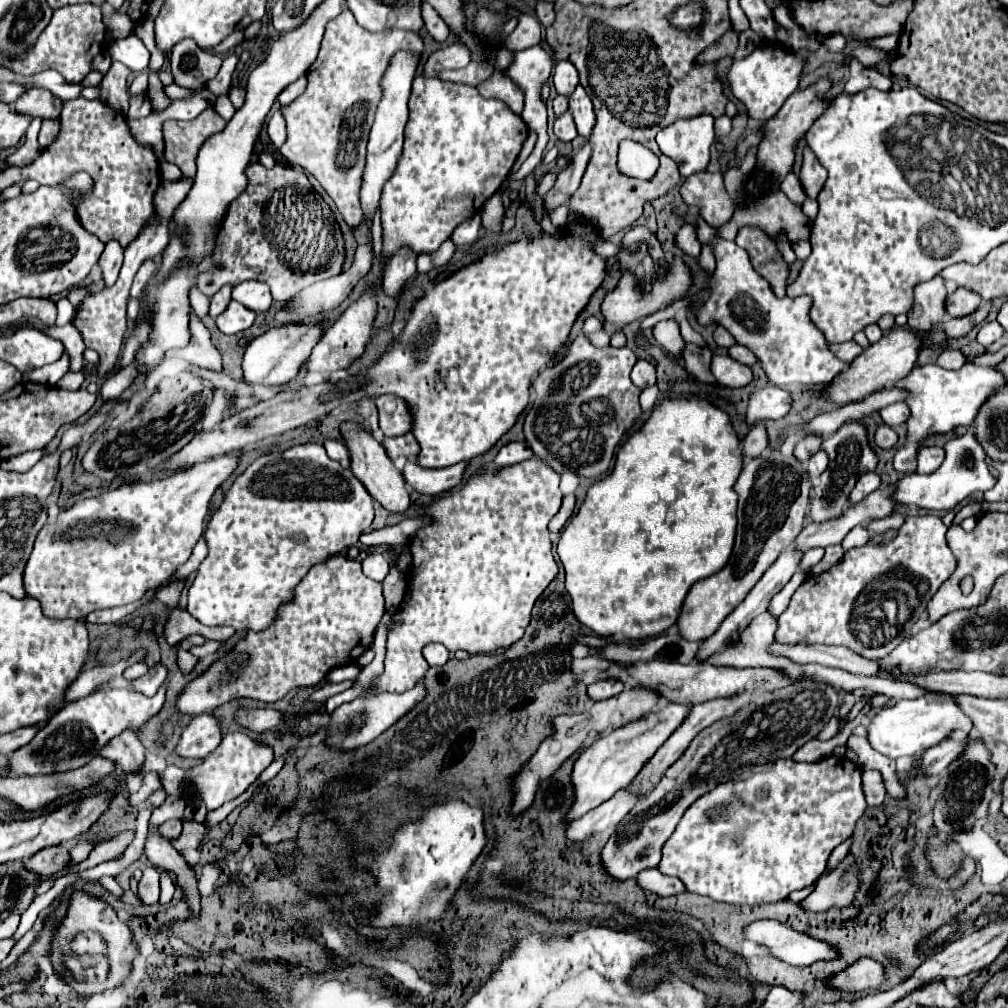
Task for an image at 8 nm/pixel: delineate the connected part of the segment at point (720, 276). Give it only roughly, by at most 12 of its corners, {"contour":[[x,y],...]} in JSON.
{"contour":[[736,242],[716,252],[712,296],[690,308],[758,354],[776,386],[830,384],[848,364],[810,322],[812,300],[776,298]]}

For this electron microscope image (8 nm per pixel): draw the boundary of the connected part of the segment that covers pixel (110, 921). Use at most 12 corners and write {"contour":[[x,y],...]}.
{"contour":[[72,892],[56,942],[88,930],[106,942],[110,984],[120,986],[138,948],[106,902]]}

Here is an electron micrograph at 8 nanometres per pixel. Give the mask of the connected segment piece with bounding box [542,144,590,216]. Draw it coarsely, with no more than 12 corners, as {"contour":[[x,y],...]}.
{"contour":[[590,146],[572,158],[570,168],[558,174],[552,192],[542,198],[542,214],[568,206],[580,186]]}

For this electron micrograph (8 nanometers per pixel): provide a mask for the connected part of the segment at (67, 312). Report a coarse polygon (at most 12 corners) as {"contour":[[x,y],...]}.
{"contour":[[66,298],[56,302],[58,320],[56,326],[72,322],[74,308]]}

